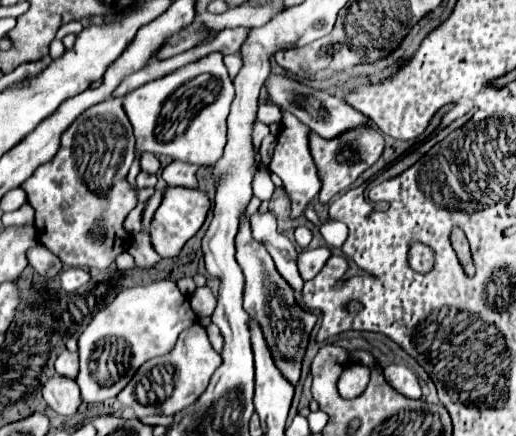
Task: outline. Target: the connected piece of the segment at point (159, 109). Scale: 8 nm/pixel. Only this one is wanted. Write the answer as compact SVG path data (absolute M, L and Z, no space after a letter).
M211 54L203 60L197 60L195 64L189 64L187 68L179 68L179 72L173 72L169 76L163 76L159 80L147 82L129 94L123 96L123 110L133 126L135 134L135 162L129 170L127 180L135 186L135 176L141 172L141 156L145 152L151 152L155 156L169 156L171 160L181 160L189 164L199 164L199 166L213 166L217 160L223 156L223 148L227 142L227 116L229 116L229 106L235 98L233 82L227 74L227 68L223 64L223 56Z

